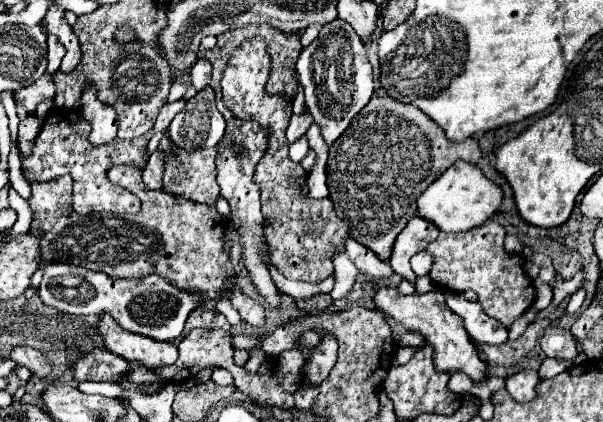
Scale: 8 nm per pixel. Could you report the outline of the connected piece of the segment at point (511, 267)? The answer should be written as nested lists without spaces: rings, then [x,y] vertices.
[[[489,220],[461,234],[441,232],[437,240],[427,246],[427,252],[435,258],[431,268],[435,286],[453,292],[473,290],[479,296],[479,304],[483,306],[485,314],[509,328],[525,310],[531,308],[535,288],[523,270],[523,258],[519,254],[507,254],[503,250],[503,240],[505,228],[497,220]]]

